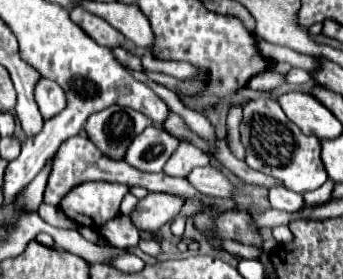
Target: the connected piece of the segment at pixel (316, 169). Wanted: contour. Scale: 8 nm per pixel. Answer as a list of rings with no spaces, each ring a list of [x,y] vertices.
[[[257,98],[243,106],[241,142],[247,150],[247,166],[283,180],[283,184],[293,192],[305,194],[309,190],[317,190],[327,180],[321,164],[321,140],[305,136],[297,124],[285,116],[277,100]]]

